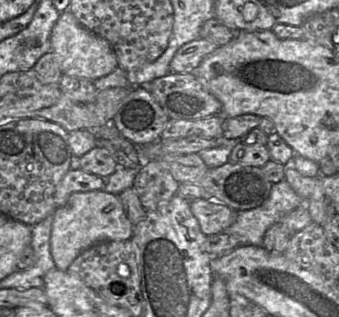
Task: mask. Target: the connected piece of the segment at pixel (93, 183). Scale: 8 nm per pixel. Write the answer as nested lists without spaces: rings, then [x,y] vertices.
[[[70,169],[56,188],[54,201],[56,208],[63,207],[70,195],[75,192],[88,192],[95,190],[104,190],[105,179],[83,171]]]

